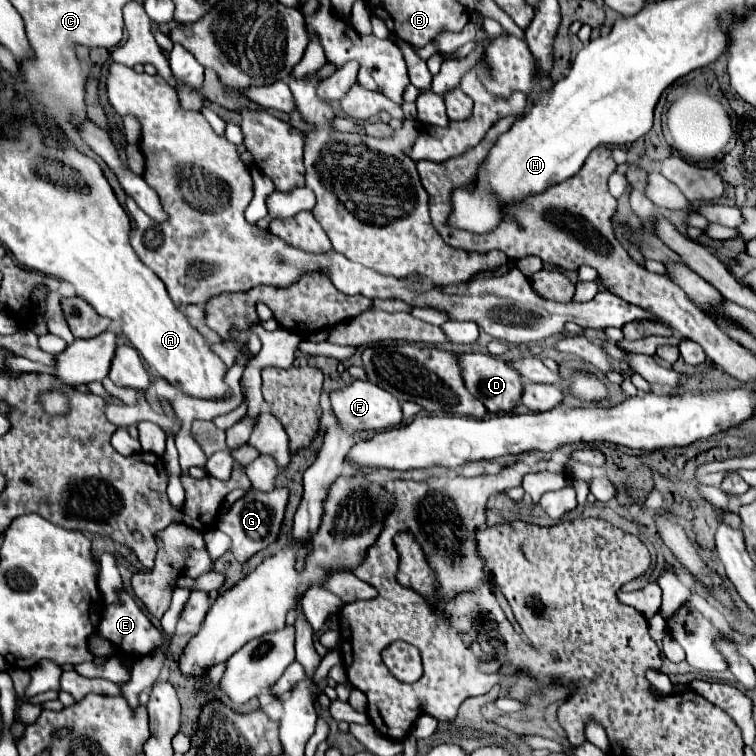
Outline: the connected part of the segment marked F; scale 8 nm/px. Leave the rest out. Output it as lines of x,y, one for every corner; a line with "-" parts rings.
355,380
347,388
331,392
329,400
331,400
333,412
339,422
337,422
337,426
333,426
325,432
323,448
317,454
315,464
309,466
303,476
305,492
303,492
303,500
295,512
295,522
293,522
293,540
295,542
301,540
301,544
309,538
309,532
315,532
321,524
323,500
327,496
327,488
339,474
345,474
345,452
349,452
349,448
355,444
355,440
353,440
355,434
359,430
389,430
403,420
401,404
397,402
397,398
367,380

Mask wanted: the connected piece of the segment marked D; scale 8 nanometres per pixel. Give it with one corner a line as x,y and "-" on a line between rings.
457,354
457,364
461,368
461,376
465,380
465,388
485,404
489,412
511,412
521,398
523,380
511,370
503,360
493,358
489,354

